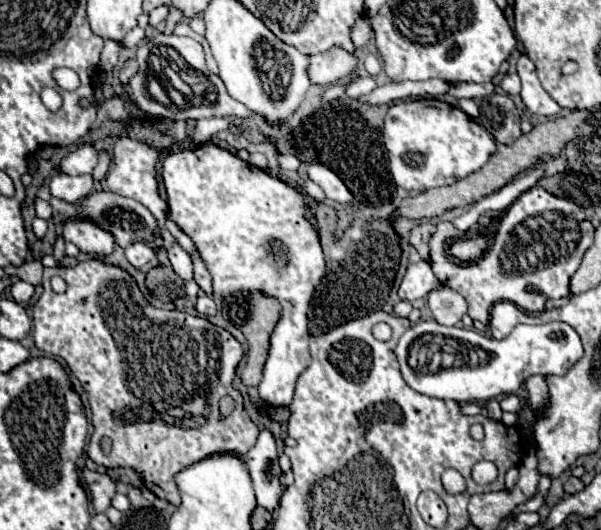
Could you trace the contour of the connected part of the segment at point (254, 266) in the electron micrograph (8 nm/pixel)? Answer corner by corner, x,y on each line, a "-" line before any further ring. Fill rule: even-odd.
205,143
205,145
199,145
195,149
185,149
185,151
177,151
177,153
169,153
167,159
163,161
163,171
161,171
161,177
163,177
163,183
165,183
165,191
167,191
167,217
185,233
191,237
191,241
195,243
201,259
205,261
207,265
207,271
211,273
211,279
213,279
213,293
219,293
219,295
231,295
235,291
261,291
269,297
277,297
283,305
283,313
281,313
281,319
271,335
271,349
269,349
269,357
267,357
267,363
265,363
265,369
263,369
263,379
259,383
259,397
261,397
261,405
263,409
275,409
275,407
289,407
291,405
291,399
293,399
293,391
295,391
295,381
299,377
299,373
311,363
311,355
309,355
309,329
307,329
307,303
311,303
311,295
315,291
315,287
319,285
321,277
325,275
325,257
323,257
323,249
321,249
321,243
319,243
319,237
317,233
313,231
309,219
307,219
307,213
305,213
305,203
303,203
303,197
289,185
285,185
283,181
279,181
277,177
271,177
267,175
265,171
257,169
255,165
239,159
237,155
229,153
227,149
221,149
213,143

